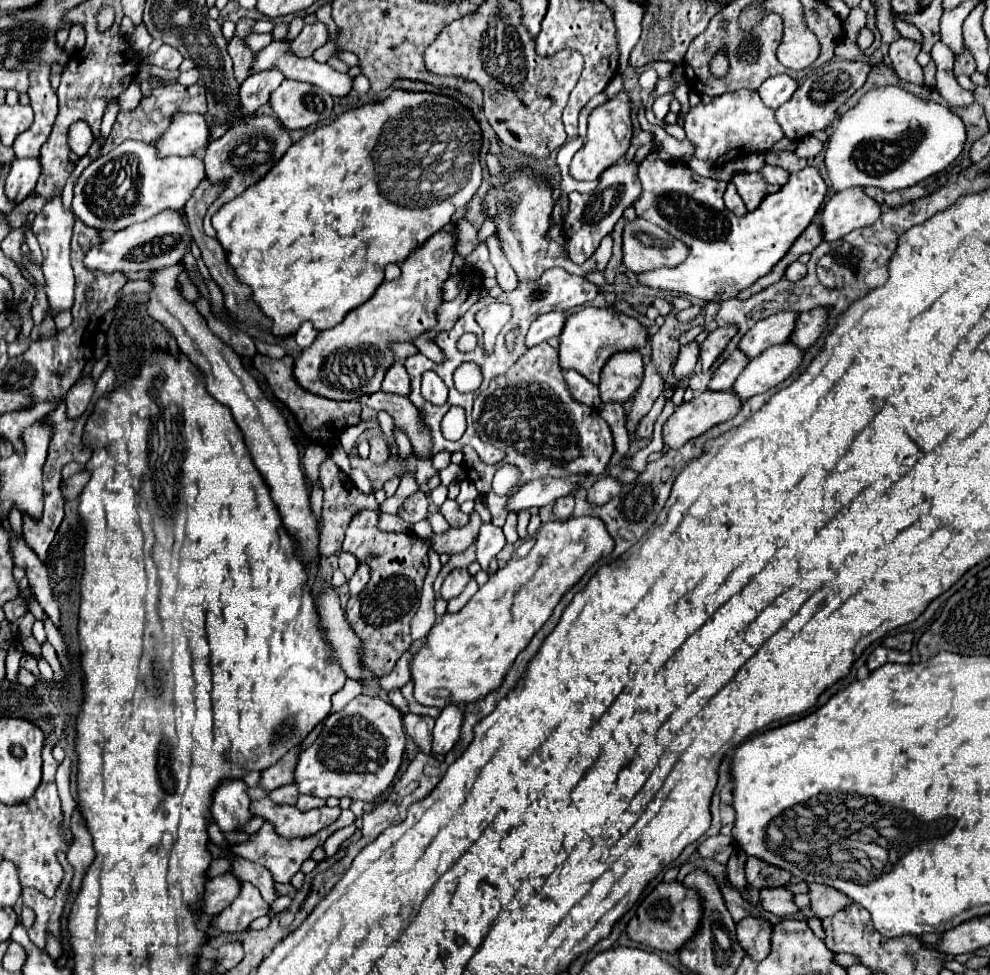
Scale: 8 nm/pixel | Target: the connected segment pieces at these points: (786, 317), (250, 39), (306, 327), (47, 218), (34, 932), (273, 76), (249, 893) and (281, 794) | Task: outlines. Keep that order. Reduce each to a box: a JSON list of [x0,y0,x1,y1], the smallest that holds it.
[[737,312,797,360],[243,34,273,52],[295,322,317,348],[31,196,75,312],[21,854,73,950],[239,68,285,114],[211,882,269,934],[269,784,299,804]]

